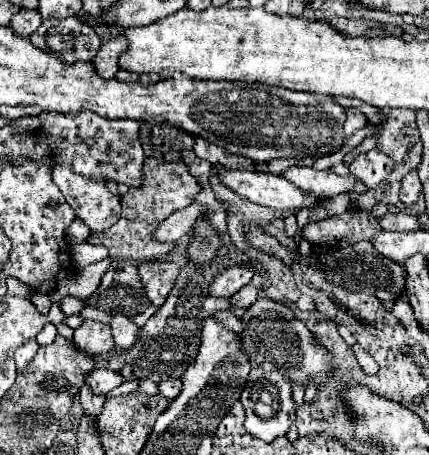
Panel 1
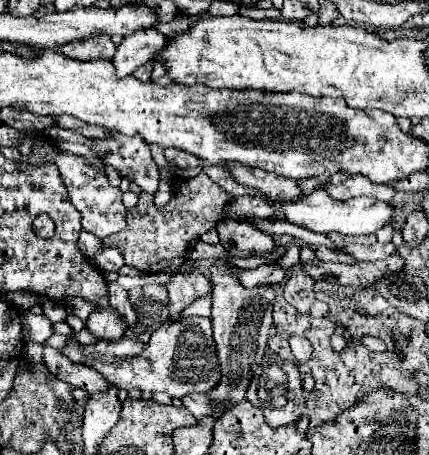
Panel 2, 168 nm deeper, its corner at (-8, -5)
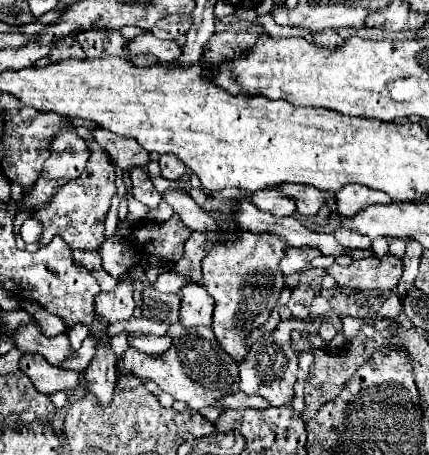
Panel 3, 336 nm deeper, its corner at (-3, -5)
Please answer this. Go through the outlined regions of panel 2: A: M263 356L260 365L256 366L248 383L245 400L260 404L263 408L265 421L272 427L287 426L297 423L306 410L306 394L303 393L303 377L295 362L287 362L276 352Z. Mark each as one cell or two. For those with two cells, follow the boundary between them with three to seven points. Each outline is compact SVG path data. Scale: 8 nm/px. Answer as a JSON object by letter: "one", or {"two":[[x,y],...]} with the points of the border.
{"A":"one"}

